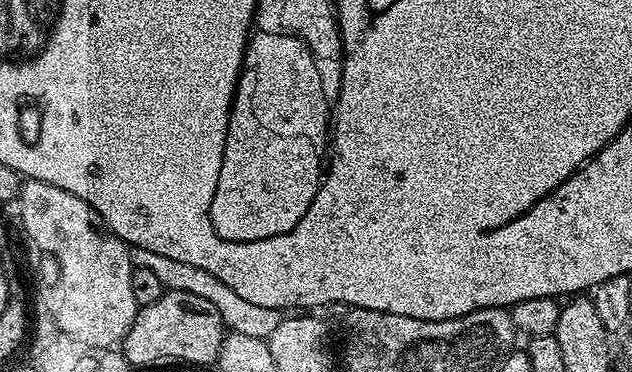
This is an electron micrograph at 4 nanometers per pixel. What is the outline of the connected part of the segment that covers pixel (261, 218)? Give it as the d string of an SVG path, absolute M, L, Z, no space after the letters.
M313 65L305 77L238 77L224 155L217 165L212 227L229 242L258 241L291 232L323 180L331 111L321 101Z

